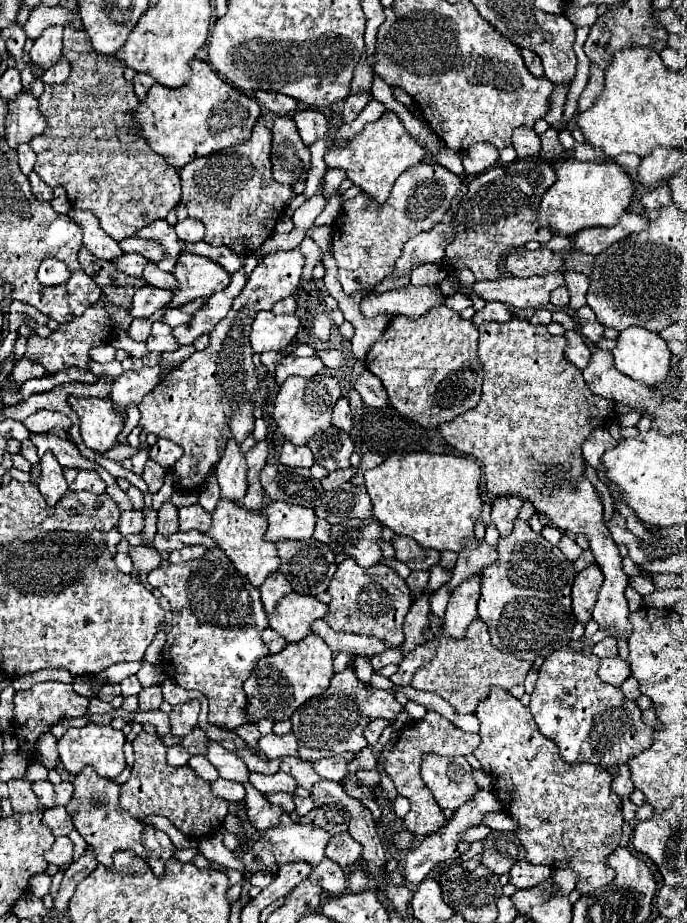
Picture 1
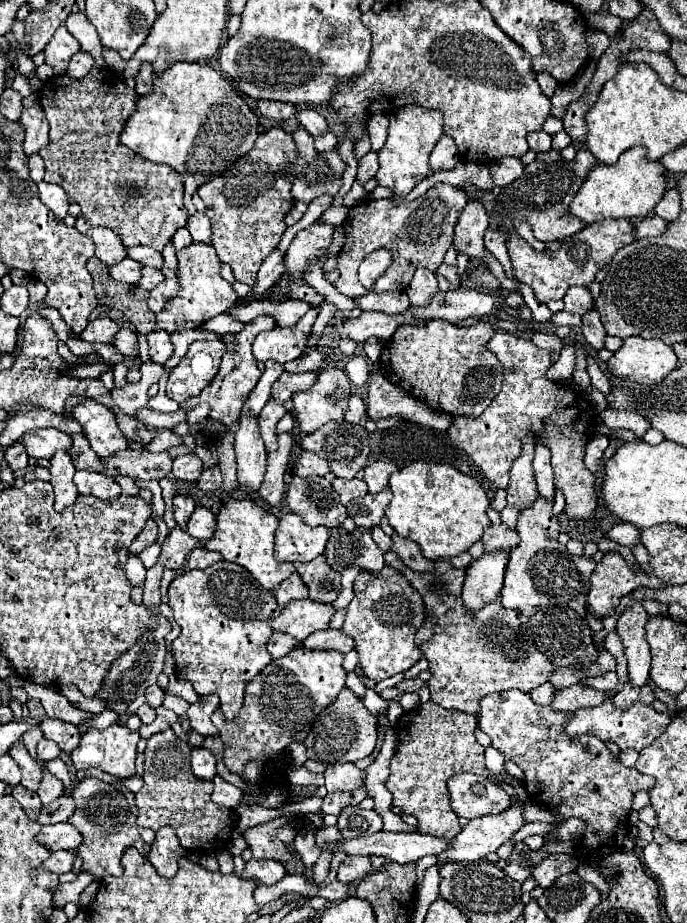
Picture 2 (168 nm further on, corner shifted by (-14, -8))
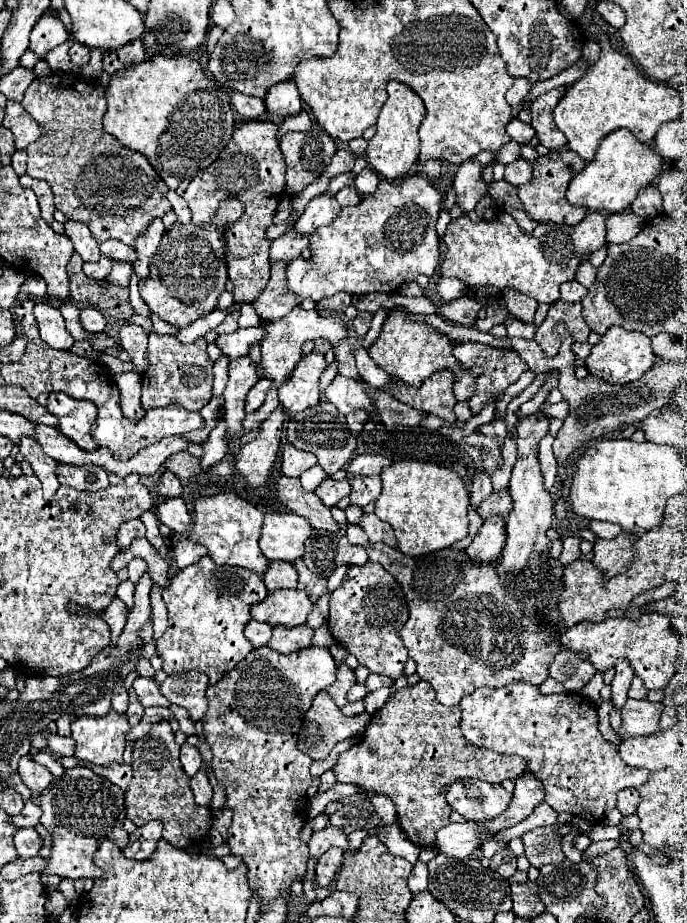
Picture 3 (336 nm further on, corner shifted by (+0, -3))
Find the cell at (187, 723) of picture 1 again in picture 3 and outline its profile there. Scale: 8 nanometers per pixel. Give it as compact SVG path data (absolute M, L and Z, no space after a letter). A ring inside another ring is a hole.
M181 672L179 676L167 676L161 684L161 692L171 704L183 706L189 710L191 720L201 720L209 708L207 704L207 676L201 672Z

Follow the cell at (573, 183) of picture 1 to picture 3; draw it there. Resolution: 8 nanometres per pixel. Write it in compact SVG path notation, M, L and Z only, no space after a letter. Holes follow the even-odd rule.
M627 128L607 134L593 162L589 162L569 184L567 200L575 206L585 206L589 210L605 210L609 214L623 212L635 200L637 192L649 186L661 172L663 158L647 144L639 142Z

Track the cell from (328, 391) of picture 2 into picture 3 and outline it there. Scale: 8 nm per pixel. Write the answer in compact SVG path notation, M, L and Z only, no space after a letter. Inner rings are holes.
M321 352L305 354L295 366L291 378L279 388L279 402L289 412L303 412L319 402L319 376L325 370L325 356Z

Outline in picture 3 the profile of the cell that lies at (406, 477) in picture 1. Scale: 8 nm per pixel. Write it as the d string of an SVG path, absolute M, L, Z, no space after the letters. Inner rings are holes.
M401 460L381 470L383 492L375 502L375 514L391 524L397 538L397 548L405 556L423 556L441 548L449 548L453 542L467 536L467 508L469 494L463 480L449 468Z

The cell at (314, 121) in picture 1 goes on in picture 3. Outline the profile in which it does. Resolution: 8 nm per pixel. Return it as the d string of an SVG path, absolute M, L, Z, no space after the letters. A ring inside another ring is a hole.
M285 80L285 82L269 88L269 92L265 94L263 100L265 100L267 112L283 116L283 118L301 112L301 98L299 98L299 90L293 80Z

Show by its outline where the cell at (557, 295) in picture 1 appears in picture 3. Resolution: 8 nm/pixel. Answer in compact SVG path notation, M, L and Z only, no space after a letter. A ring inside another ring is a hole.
M577 280L561 284L561 300L573 304L573 302L579 302L581 298L585 298L585 296L587 296L587 288L581 286Z

